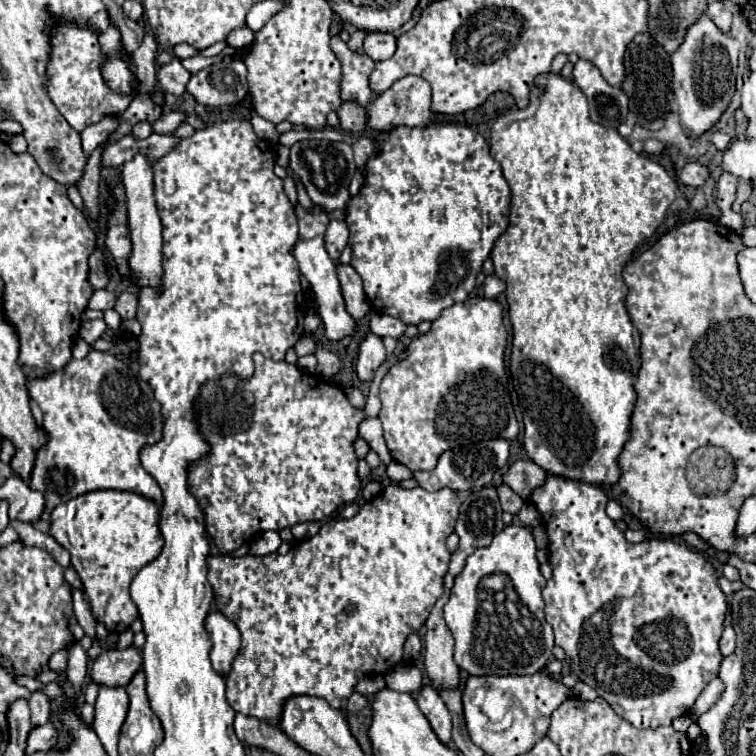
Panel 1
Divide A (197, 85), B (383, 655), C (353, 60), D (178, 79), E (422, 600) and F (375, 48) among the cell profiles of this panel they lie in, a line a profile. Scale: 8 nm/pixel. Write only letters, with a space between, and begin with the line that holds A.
A
B E
C
D
F

